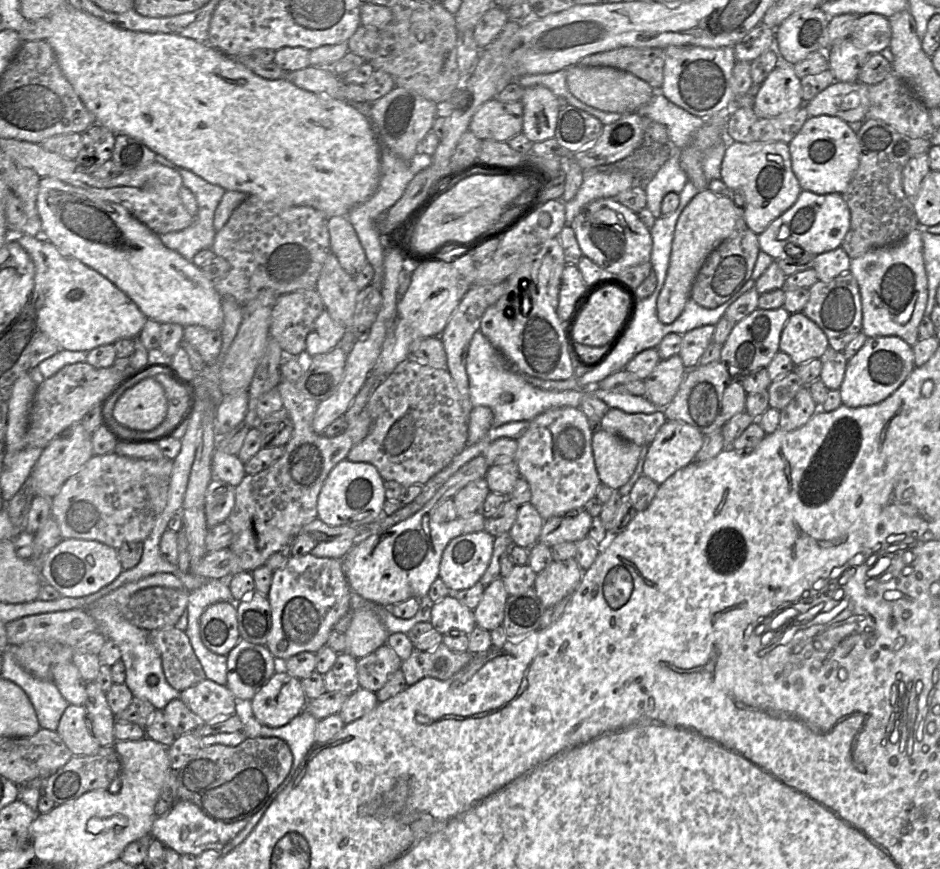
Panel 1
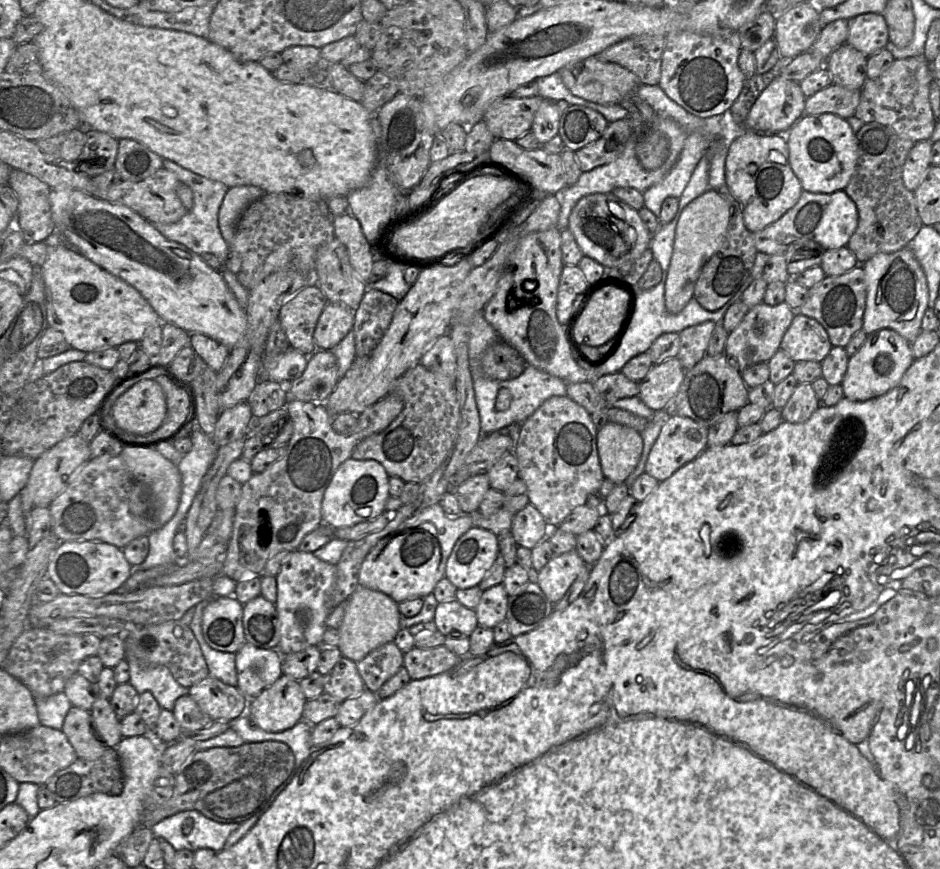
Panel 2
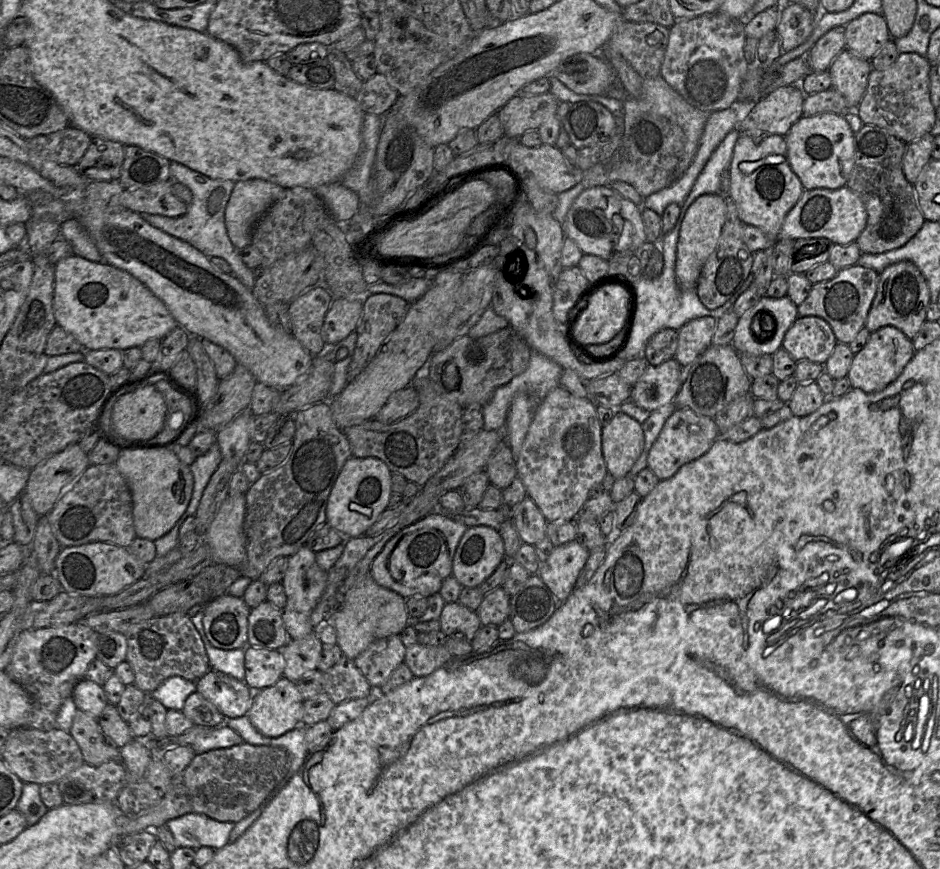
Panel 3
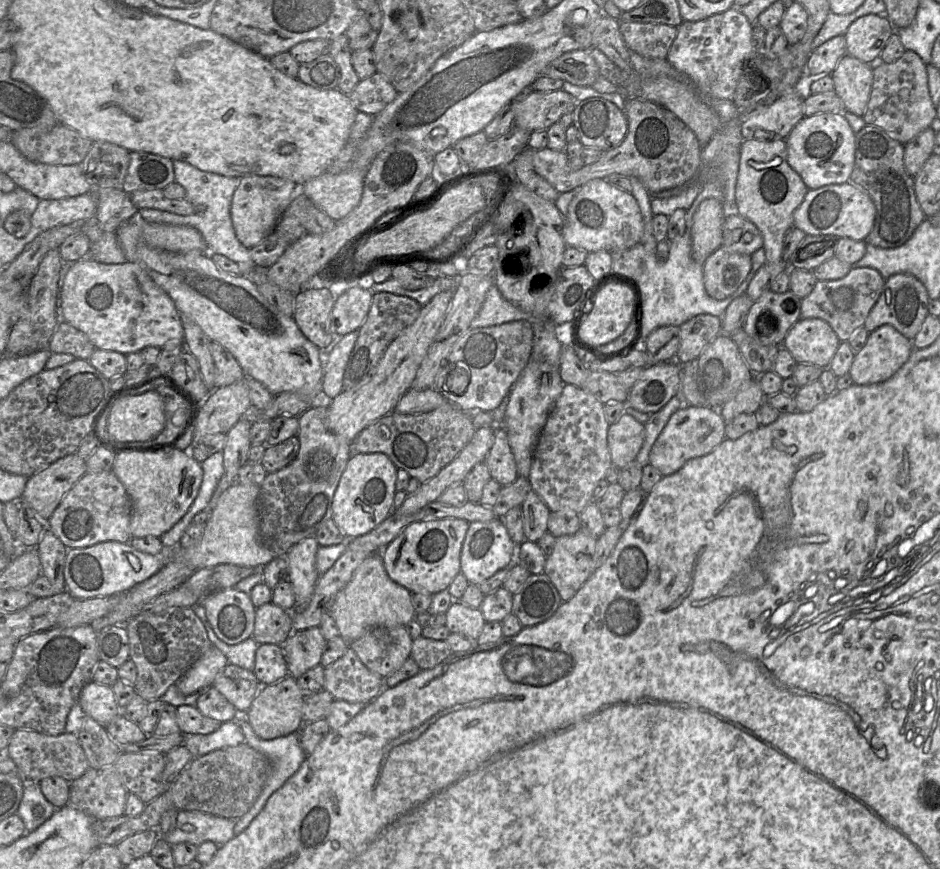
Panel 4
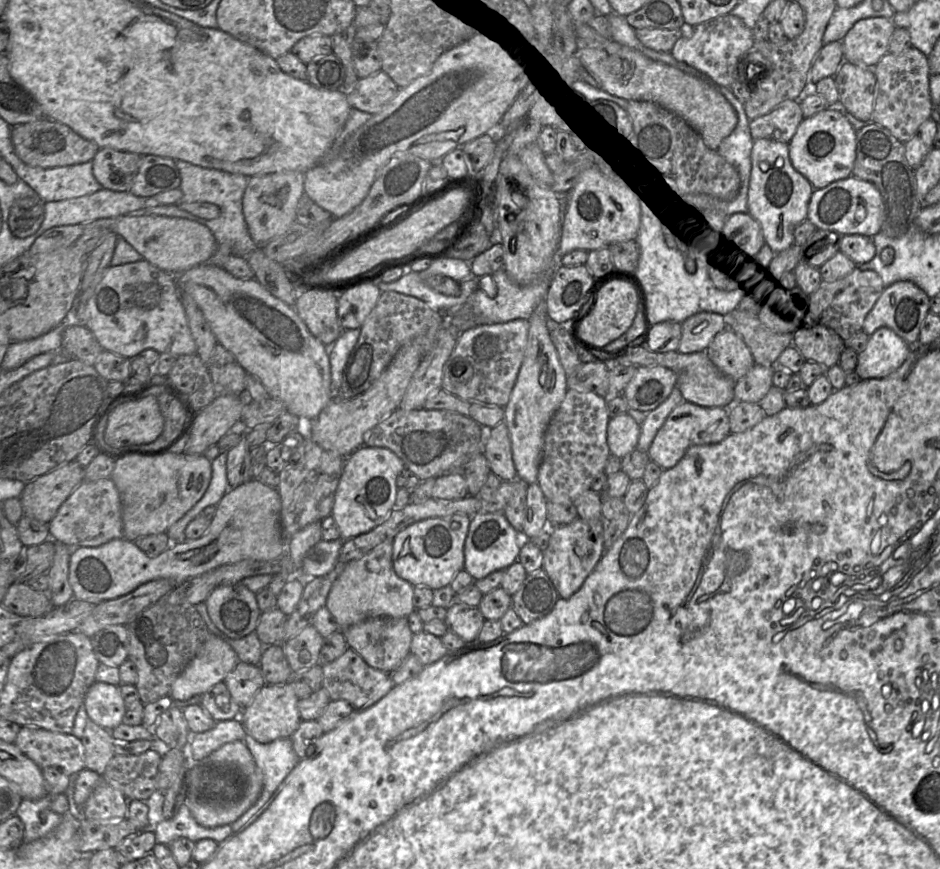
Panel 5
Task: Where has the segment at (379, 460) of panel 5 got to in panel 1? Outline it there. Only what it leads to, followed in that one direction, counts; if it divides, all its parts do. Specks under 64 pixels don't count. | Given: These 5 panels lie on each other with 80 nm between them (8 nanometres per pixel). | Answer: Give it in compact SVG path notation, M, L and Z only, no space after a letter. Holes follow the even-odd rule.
M340 461L328 474L317 499L317 519L329 526L357 527L383 515L384 480L376 467L364 462Z

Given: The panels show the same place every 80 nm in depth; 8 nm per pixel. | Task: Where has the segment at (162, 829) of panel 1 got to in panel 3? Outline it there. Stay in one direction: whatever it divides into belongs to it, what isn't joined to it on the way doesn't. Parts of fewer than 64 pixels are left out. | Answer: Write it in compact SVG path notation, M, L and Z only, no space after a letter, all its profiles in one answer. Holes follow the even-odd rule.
M188 813L169 820L166 826L173 835L176 847L196 850L208 846L219 850L229 843L229 836L235 824L219 822L197 813Z

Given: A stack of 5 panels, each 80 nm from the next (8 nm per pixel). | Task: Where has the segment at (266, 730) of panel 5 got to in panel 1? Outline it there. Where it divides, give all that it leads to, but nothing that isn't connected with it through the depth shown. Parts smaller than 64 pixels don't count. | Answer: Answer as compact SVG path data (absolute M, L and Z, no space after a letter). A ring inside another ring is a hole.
M281 667L250 700L254 718L272 728L287 724L304 711L307 702L301 680Z

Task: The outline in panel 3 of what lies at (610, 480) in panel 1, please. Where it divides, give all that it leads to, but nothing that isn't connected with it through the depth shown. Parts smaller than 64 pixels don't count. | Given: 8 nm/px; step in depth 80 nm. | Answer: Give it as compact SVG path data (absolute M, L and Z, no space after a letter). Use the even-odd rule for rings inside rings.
M617 411L612 420L602 427L601 448L608 473L615 479L625 477L644 448L642 425L623 412Z

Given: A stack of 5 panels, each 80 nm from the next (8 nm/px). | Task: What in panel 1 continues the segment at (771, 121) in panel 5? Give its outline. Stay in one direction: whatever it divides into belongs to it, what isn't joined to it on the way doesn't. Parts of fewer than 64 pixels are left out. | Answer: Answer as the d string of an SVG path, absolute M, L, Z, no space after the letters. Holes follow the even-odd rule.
M779 62L760 85L753 110L761 118L774 118L803 105L800 79L793 66Z

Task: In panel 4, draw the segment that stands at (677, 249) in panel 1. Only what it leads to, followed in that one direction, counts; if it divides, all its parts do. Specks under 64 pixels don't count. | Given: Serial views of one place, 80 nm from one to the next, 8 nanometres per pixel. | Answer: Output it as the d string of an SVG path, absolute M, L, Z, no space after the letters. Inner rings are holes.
M708 198L703 200L693 216L691 243L693 259L704 264L722 245L723 225L729 210L725 203Z

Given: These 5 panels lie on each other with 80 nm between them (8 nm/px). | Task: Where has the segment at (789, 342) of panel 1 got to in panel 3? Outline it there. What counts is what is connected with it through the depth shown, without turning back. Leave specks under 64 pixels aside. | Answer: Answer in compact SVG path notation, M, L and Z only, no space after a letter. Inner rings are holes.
M816 316L798 317L787 330L781 348L795 362L824 365L837 345L830 325Z

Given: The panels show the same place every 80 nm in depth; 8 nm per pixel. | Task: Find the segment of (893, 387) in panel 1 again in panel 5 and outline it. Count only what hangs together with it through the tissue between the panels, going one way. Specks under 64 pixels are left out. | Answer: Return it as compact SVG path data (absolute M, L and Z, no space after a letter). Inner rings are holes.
M881 326L869 336L866 347L858 353L854 371L860 380L884 378L903 364L911 346L892 329Z

